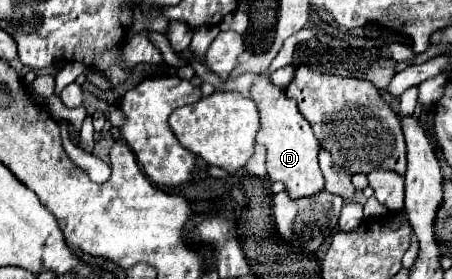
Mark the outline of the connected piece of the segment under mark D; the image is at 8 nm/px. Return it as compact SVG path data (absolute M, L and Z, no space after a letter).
M257 75L249 93L251 93L251 99L257 103L257 109L261 115L261 129L257 133L257 143L265 145L267 149L267 173L271 181L283 181L287 193L293 199L319 193L325 183L319 169L319 161L317 161L319 141L313 135L309 123L299 113L297 101L287 99L285 91L273 85L269 75Z

